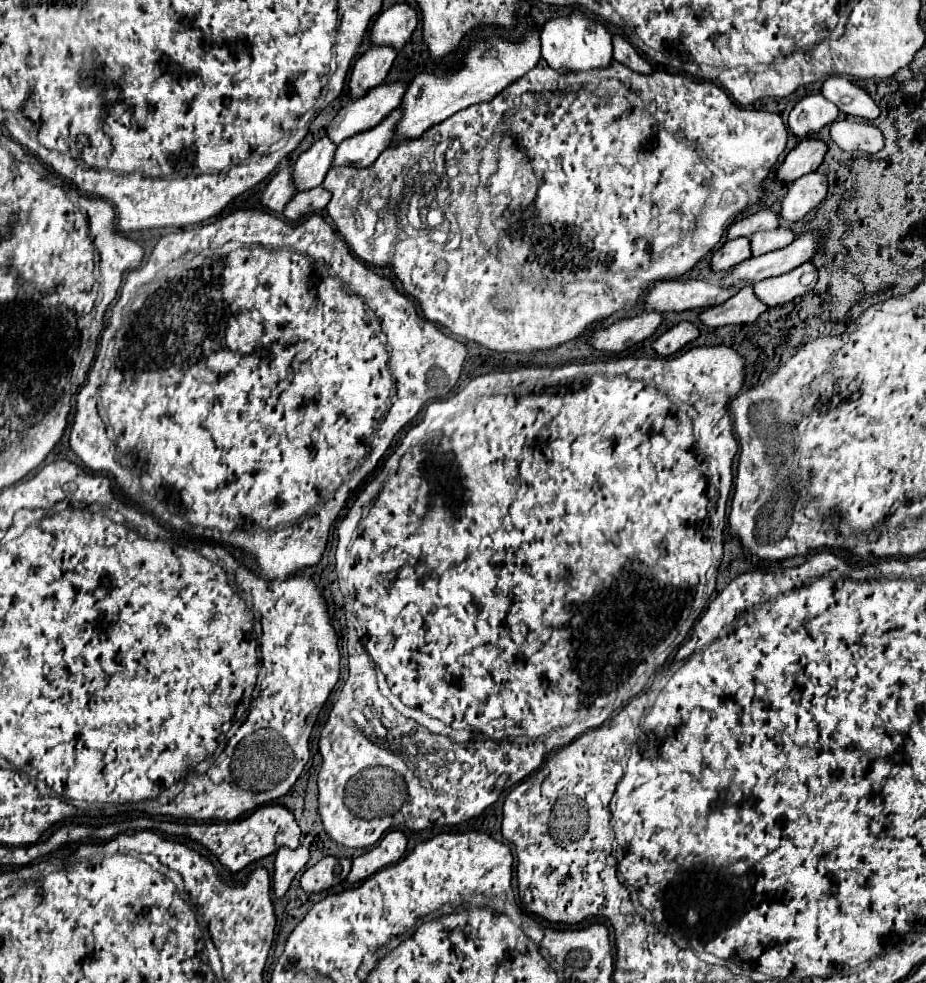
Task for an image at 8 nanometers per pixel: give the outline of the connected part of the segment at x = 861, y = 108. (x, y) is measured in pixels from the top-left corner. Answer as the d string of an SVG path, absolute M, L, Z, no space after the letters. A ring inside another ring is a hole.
M829 76L823 82L821 94L849 116L857 116L863 120L875 120L881 114L873 98L863 88L847 80L845 76Z

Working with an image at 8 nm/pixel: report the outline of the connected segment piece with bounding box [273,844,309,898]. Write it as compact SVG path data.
M281 846L277 850L275 856L275 876L273 876L273 886L275 886L275 896L281 898L291 880L295 878L295 874L307 864L309 860L309 848L307 846L297 846L297 848L289 848L289 846Z

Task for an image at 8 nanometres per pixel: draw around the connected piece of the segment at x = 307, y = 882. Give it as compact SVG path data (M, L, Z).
M325 856L315 866L305 870L305 874L301 876L301 888L305 892L319 892L329 886L335 886L347 878L349 868L351 868L349 858Z

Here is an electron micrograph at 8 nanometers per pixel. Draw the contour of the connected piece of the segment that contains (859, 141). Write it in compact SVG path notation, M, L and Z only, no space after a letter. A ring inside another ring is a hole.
M841 118L831 126L831 138L843 150L861 150L867 154L875 154L883 148L883 132L871 122Z

